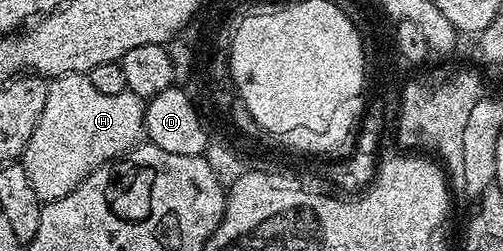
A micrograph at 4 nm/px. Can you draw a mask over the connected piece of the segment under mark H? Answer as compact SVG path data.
M71 73L51 78L48 83L48 101L28 145L21 157L24 173L28 173L30 187L36 189L36 197L43 204L56 201L60 197L68 197L72 189L82 184L97 167L109 163L134 150L143 142L146 129L146 103L130 91L123 90L113 95L100 93L95 89L89 74Z

